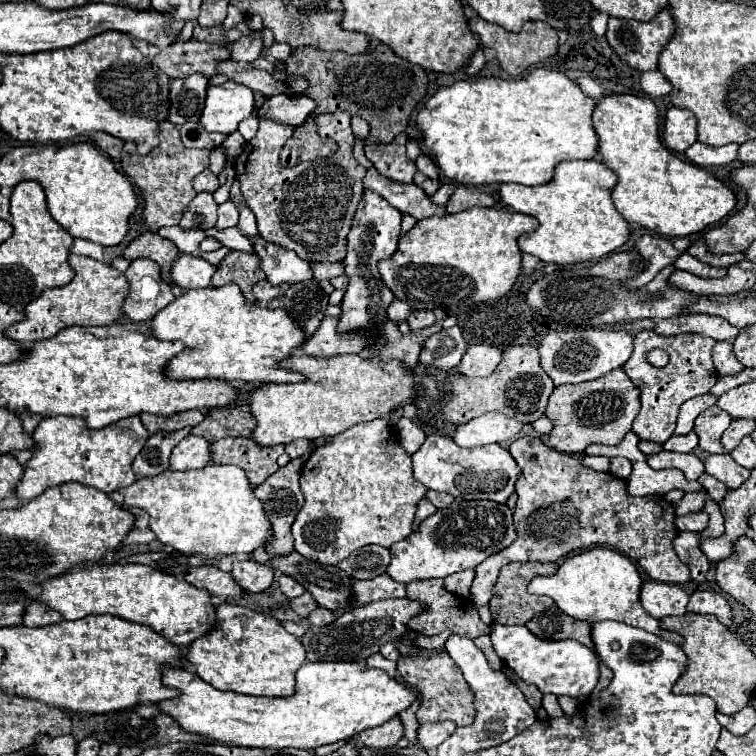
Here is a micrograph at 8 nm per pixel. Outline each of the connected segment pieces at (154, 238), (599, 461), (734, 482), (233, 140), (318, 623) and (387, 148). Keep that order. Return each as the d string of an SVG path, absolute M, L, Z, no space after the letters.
M145 231L127 245L127 249L123 251L123 257L125 259L135 259L135 257L153 259L161 267L161 279L169 283L169 269L173 261L179 257L179 251L173 241L167 241L159 233Z
M585 455L583 465L591 467L591 469L595 469L595 471L608 472L610 468L610 459L604 456Z
M729 453L709 455L705 459L705 471L715 479L719 479L721 483L725 483L729 491L735 491L737 487L741 487L741 483L745 483L745 479L749 479L751 475L751 471L737 465Z
M237 130L235 133L227 135L227 141L221 145L221 149L225 151L227 159L229 159L229 161L233 161L233 159L241 153L243 145L245 145L245 139L243 139L243 135L241 135L241 133Z
M317 607L317 609L307 617L307 621L309 621L311 625L315 625L315 627L323 627L323 625L335 621L335 619L337 619L337 613L329 613L329 611L323 609L323 607Z
M403 133L397 135L387 145L367 143L365 157L387 179L399 181L399 183L411 183L417 167L415 167L415 163L407 161L407 157L405 157L405 143L407 143L407 137Z

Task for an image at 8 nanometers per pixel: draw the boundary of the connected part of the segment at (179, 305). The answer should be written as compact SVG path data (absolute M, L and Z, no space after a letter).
M229 283L219 289L207 287L183 293L151 319L151 335L161 341L185 343L185 349L165 365L165 377L169 379L225 379L225 381L257 381L257 383L301 381L299 373L277 367L279 361L289 357L293 349L305 343L301 327L297 327L297 323L287 315L285 309L249 305L235 283Z

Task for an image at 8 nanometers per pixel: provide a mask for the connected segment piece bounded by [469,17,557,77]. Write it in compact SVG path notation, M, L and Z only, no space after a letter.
M475 17L475 19L469 19L469 27L471 31L481 39L481 45L483 47L489 47L489 49L495 49L495 55L499 59L499 65L501 69L505 69L509 75L521 75L525 69L529 69L531 65L543 61L545 57L551 57L555 51L557 51L557 31L553 27L549 27L547 23L543 21L527 21L523 23L521 31L519 33L513 33L513 31L505 31L501 25L493 25L493 23L487 23L485 19L481 17Z

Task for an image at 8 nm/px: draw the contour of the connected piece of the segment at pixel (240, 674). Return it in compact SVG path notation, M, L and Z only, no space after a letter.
M221 603L215 607L215 625L197 641L187 647L187 663L195 667L195 673L209 685L221 691L237 691L245 695L265 695L265 697L287 697L295 691L295 671L305 661L305 649L297 637L287 633L277 619L257 613L249 607Z

